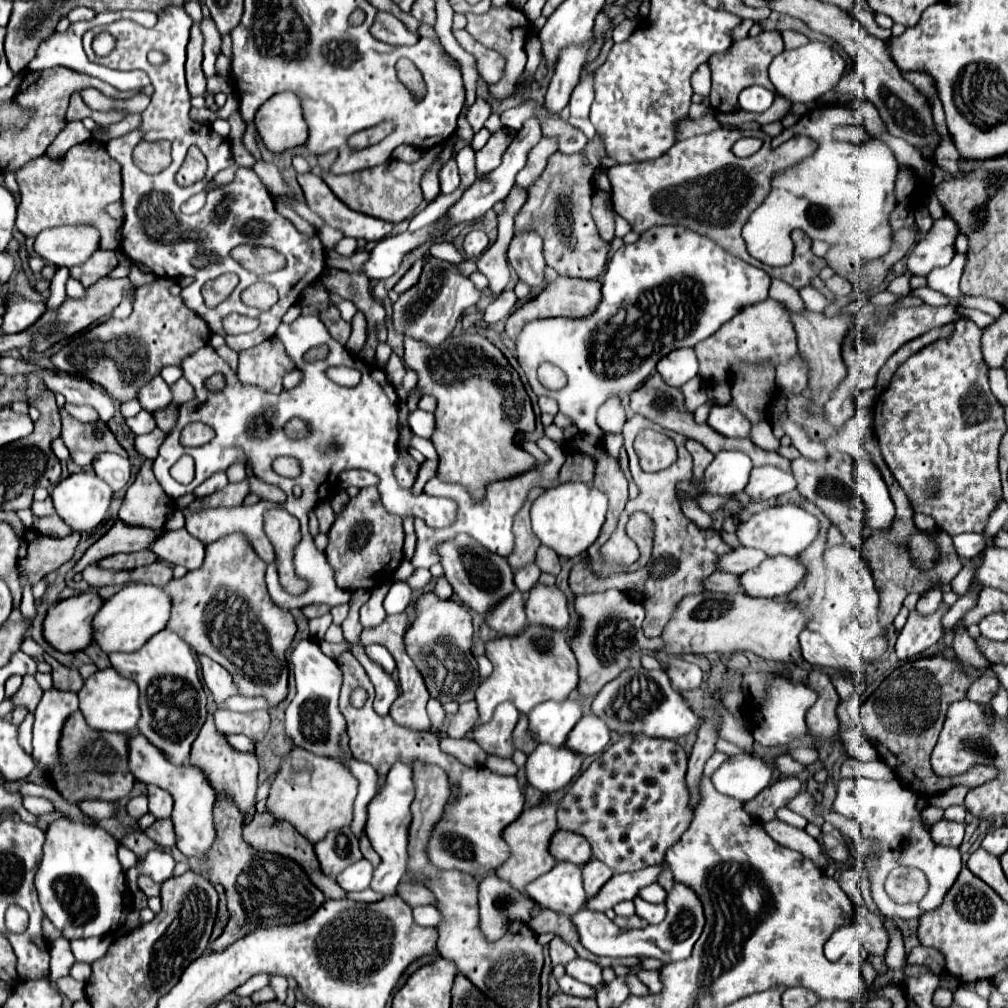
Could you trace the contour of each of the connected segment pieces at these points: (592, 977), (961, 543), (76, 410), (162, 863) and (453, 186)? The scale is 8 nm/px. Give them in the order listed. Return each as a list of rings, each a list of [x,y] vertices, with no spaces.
[[[572,959],[568,965],[566,965],[566,973],[590,987],[596,987],[602,983],[602,967],[592,963],[592,961],[586,961],[586,959]]]
[[[960,533],[954,537],[954,547],[958,557],[962,561],[968,561],[984,549],[984,537],[978,533]]]
[[[65,403],[64,408],[74,418],[84,423],[98,420],[98,414],[92,407]]]
[[[160,849],[148,851],[146,857],[144,857],[144,861],[142,861],[140,865],[134,865],[134,867],[126,873],[128,885],[130,885],[130,889],[132,889],[132,887],[136,889],[136,877],[138,877],[138,873],[150,875],[154,883],[162,885],[166,879],[170,879],[170,877],[174,875],[174,865],[176,865],[176,861],[174,861],[168,853],[164,853],[164,851],[160,851]]]
[[[454,159],[446,161],[440,171],[438,171],[438,177],[440,177],[440,189],[444,195],[450,195],[458,189],[460,185],[460,175],[458,175],[458,167],[454,163]]]

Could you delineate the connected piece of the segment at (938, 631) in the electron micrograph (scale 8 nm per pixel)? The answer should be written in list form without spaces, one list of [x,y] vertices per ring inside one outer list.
[[[942,601],[932,615],[920,615],[910,611],[904,629],[896,641],[896,655],[900,659],[918,659],[924,649],[932,647],[942,637],[942,617],[948,613],[948,605]]]

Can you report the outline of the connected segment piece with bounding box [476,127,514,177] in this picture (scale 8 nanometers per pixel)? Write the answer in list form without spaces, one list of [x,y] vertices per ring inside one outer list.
[[[504,127],[496,133],[492,133],[492,137],[488,139],[488,143],[476,151],[476,175],[488,175],[492,169],[496,169],[500,165],[504,147],[508,147],[508,143],[514,139],[514,135],[510,131],[506,131]]]

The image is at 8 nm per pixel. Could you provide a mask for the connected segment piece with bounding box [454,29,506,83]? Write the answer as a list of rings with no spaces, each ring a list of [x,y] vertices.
[[[454,31],[458,43],[470,51],[476,61],[478,61],[478,71],[480,71],[480,77],[486,81],[486,83],[498,83],[500,77],[504,75],[504,57],[500,57],[496,51],[476,43],[476,39],[472,39],[472,35],[468,35],[468,31]]]

